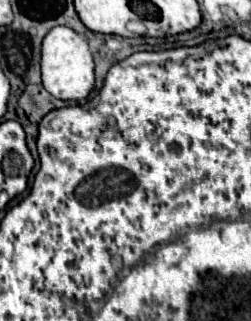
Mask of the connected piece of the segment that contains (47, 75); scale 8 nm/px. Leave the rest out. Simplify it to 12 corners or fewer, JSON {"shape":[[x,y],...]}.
{"shape":[[66,26],[42,42],[42,84],[58,100],[94,88],[88,42]]}

